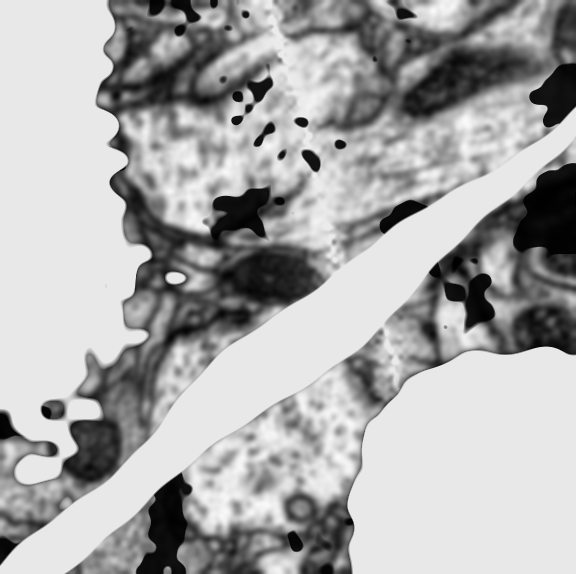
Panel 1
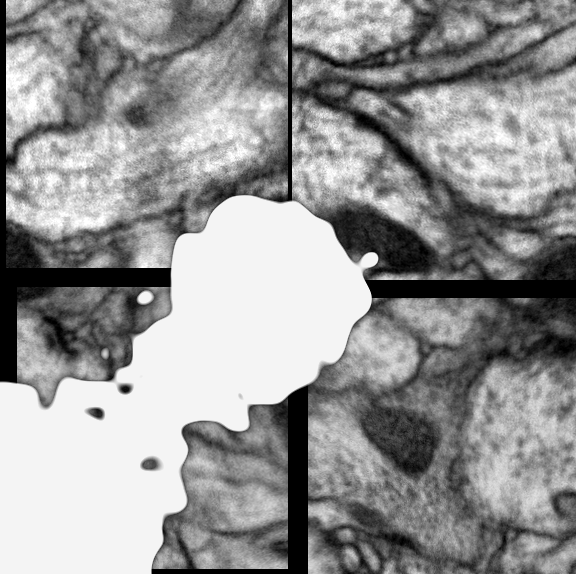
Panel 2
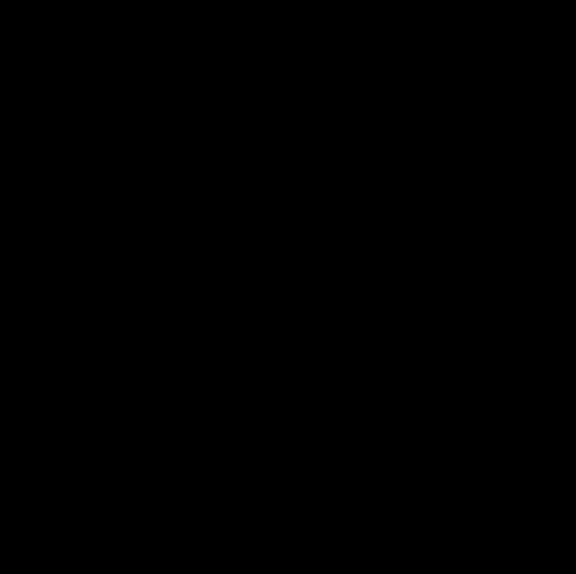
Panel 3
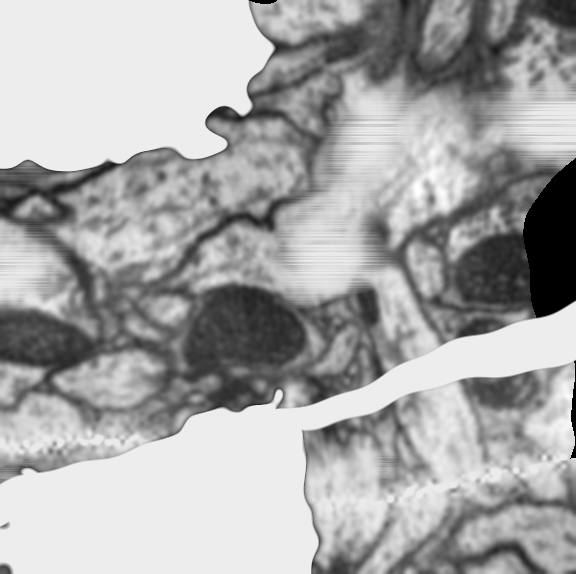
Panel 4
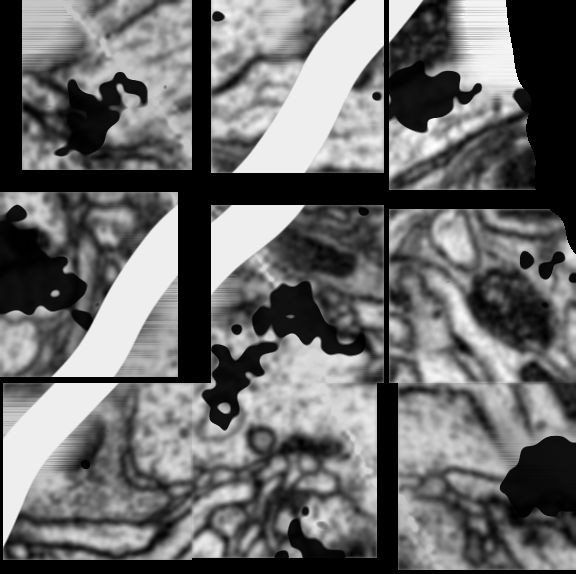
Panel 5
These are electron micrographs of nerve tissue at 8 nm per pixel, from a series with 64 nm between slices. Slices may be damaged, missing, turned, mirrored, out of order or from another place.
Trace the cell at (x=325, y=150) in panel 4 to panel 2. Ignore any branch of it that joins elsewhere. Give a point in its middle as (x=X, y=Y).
(x=79, y=107)

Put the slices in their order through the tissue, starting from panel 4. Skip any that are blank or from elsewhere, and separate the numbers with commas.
4, 2, 1, 5

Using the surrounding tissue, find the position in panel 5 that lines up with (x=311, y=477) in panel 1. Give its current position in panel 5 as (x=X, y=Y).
(x=265, y=404)

